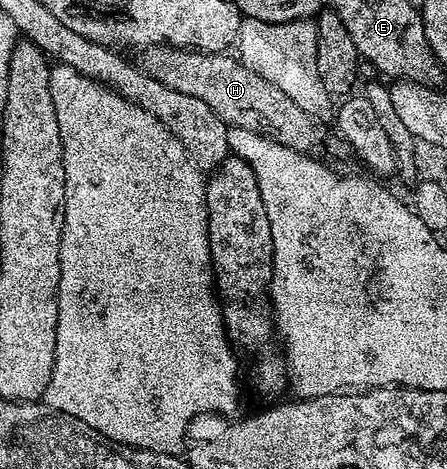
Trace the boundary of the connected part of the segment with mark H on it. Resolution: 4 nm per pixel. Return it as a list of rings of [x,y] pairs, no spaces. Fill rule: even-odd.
[[[150,45],[147,49],[143,50],[139,54],[140,59],[138,59],[138,66],[143,71],[143,73],[148,73],[154,79],[159,81],[159,83],[164,83],[166,87],[173,88],[174,91],[180,91],[185,95],[192,95],[197,99],[202,99],[202,102],[206,103],[207,106],[214,111],[215,115],[225,122],[225,124],[232,129],[241,129],[242,131],[254,131],[254,135],[262,135],[266,139],[270,139],[274,143],[282,143],[282,147],[290,147],[294,151],[298,151],[299,153],[307,153],[310,157],[315,157],[317,159],[323,158],[325,155],[324,152],[328,149],[328,129],[323,125],[320,121],[315,121],[313,114],[309,112],[307,109],[303,109],[302,107],[298,107],[298,103],[294,103],[294,99],[290,99],[290,95],[286,95],[286,91],[282,91],[282,87],[280,85],[275,85],[274,83],[270,83],[270,79],[262,79],[262,75],[258,75],[254,72],[250,67],[246,67],[241,63],[239,59],[235,56],[231,57],[231,52],[225,51],[223,53],[203,53],[201,49],[176,49],[173,45]]]

